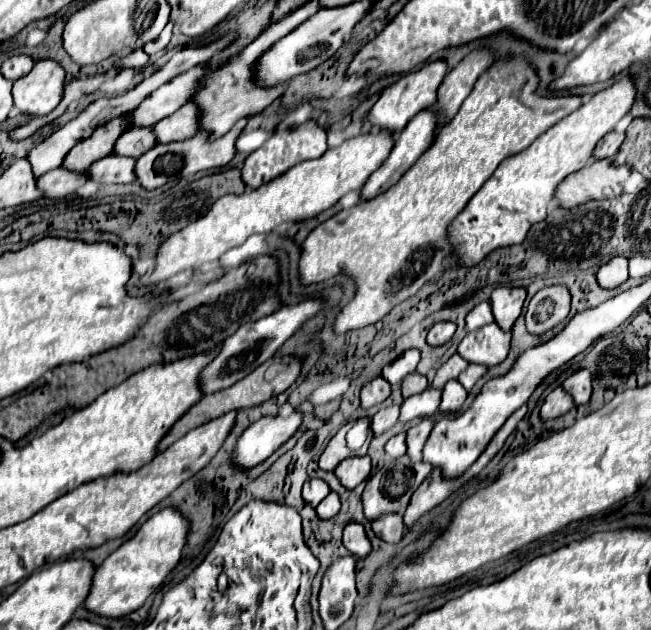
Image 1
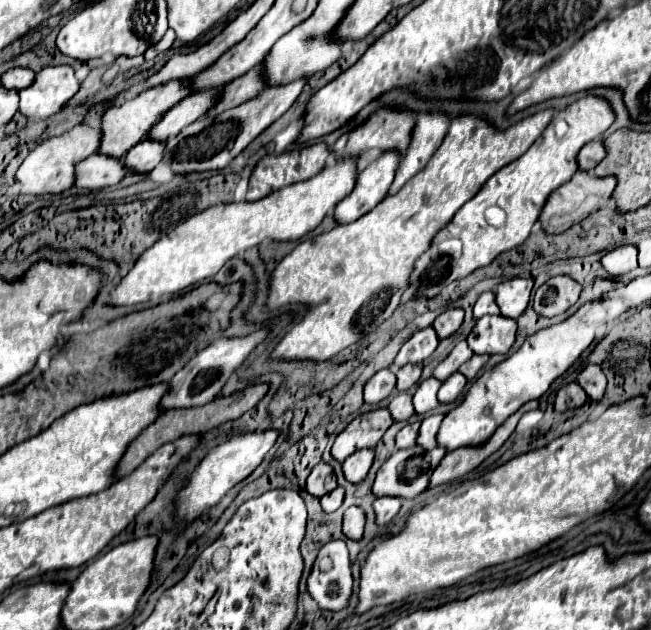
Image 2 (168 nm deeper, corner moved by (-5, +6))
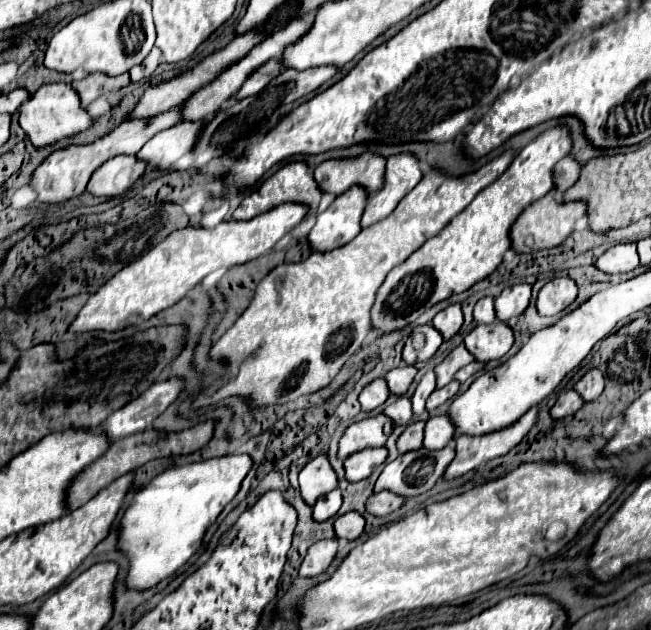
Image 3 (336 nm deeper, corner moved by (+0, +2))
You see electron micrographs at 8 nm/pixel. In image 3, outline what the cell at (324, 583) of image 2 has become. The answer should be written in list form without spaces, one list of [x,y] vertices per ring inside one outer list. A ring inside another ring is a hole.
[[[337,540],[315,542],[309,548],[309,552],[301,564],[299,576],[301,578],[315,578],[317,574],[325,574],[327,568],[331,566],[335,554],[337,554]]]

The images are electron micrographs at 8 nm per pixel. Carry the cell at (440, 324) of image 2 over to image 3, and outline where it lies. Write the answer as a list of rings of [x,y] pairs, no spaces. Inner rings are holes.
[[[451,304],[433,318],[433,326],[439,330],[443,340],[449,340],[451,336],[455,336],[459,332],[461,324],[463,324],[461,304]]]

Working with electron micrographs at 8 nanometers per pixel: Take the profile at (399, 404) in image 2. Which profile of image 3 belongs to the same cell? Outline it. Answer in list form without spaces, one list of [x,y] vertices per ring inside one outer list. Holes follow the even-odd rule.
[[[399,396],[393,404],[389,404],[383,412],[385,416],[389,416],[397,426],[405,426],[411,422],[413,412],[411,412],[411,400],[407,396]]]

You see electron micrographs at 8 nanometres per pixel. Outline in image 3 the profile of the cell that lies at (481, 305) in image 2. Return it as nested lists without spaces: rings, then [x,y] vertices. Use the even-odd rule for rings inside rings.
[[[485,296],[485,298],[481,298],[481,300],[475,304],[473,318],[475,318],[475,322],[479,322],[479,324],[491,324],[491,322],[495,320],[495,310],[493,310],[493,298],[491,298],[491,296]]]

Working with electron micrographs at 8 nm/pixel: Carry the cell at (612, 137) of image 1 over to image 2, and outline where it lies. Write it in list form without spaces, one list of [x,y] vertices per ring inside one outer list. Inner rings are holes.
[[[592,140],[586,146],[582,146],[582,150],[578,152],[578,166],[580,170],[592,172],[596,168],[596,164],[602,160],[602,156],[606,156],[604,144],[602,140]]]

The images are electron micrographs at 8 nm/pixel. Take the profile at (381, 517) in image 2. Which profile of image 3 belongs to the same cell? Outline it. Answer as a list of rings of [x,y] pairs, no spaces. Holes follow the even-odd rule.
[[[379,492],[367,500],[367,512],[373,516],[387,516],[387,514],[395,512],[403,502],[405,502],[405,498],[401,498],[401,496],[395,496],[389,492]]]

